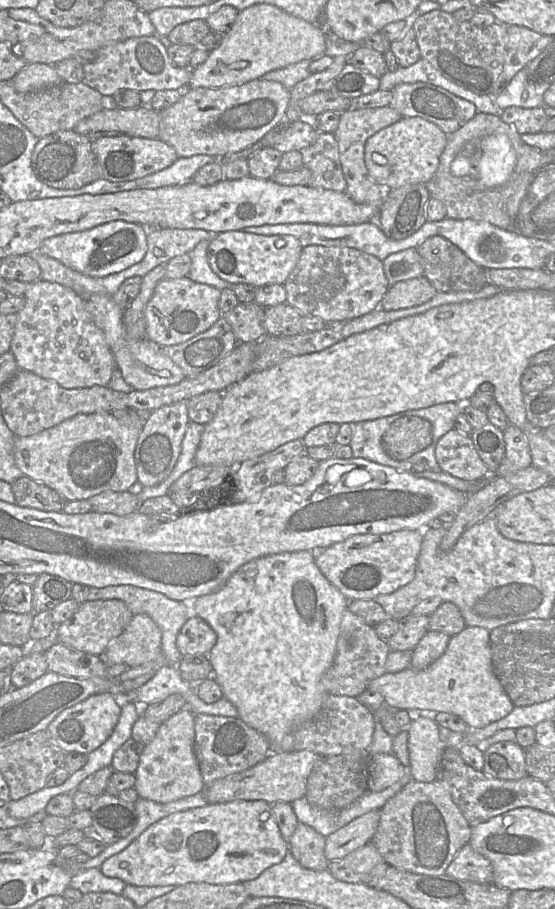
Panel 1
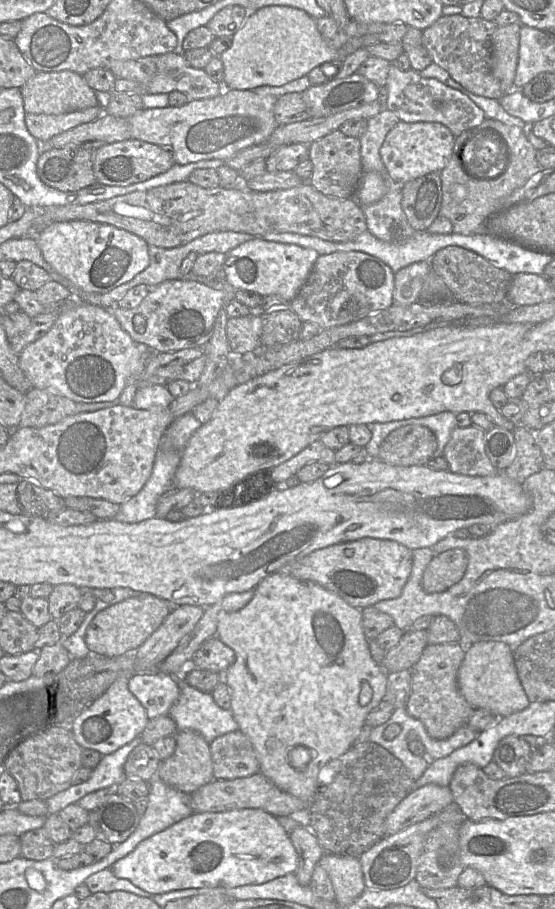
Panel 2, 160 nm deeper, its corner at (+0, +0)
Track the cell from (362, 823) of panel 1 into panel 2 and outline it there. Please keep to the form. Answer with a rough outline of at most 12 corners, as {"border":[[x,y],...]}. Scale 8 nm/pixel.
{"border":[[449,786],[412,790],[384,824],[390,836],[453,803]]}

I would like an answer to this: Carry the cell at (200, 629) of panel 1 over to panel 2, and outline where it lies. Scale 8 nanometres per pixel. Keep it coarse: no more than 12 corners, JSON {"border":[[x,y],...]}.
{"border":[[213,636],[191,659],[200,669],[226,672],[234,650]]}

